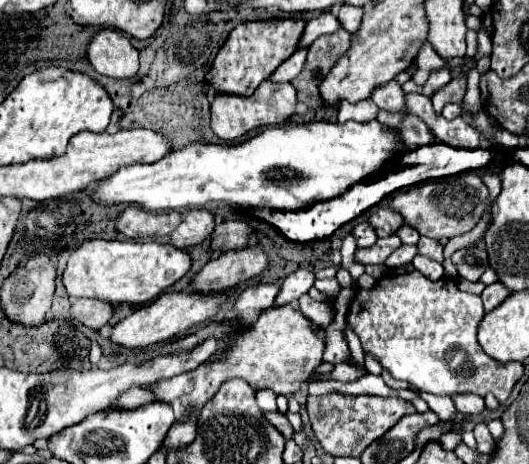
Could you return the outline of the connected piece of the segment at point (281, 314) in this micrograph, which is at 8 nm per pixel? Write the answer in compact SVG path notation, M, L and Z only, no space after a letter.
M288 303L282 307L270 307L268 311L264 311L260 315L260 319L246 331L234 331L230 321L222 321L222 323L212 323L204 329L200 329L196 335L188 335L184 339L178 339L162 349L154 349L150 353L140 353L134 357L122 357L122 355L114 355L114 363L126 363L126 361L142 361L148 357L156 357L156 355L166 355L166 353L174 353L178 349L190 349L192 345L198 345L198 341L206 339L208 335L214 335L220 343L228 341L228 349L226 351L218 351L218 357L214 357L212 361L196 367L194 371L158 381L156 385L150 385L150 389L156 393L158 401L168 401L174 407L174 415L176 419L184 417L184 413L188 413L188 409L196 409L196 405L204 405L208 399L212 399L220 385L228 379L240 377L246 379L254 389L272 389L278 395L294 395L302 383L306 383L310 379L310 373L314 367L318 367L322 363L322 353L324 353L324 339L320 339L312 327L314 323L304 317L298 309L296 303Z

